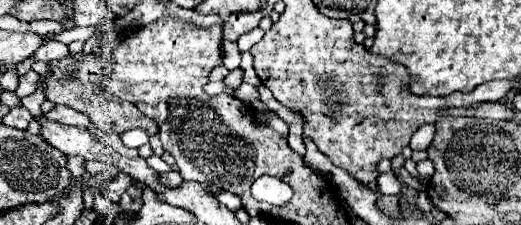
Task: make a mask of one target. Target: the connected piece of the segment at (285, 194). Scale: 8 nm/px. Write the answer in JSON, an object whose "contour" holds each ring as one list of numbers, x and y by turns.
{"contour":[[260,177,254,181,252,185,252,195,258,199,258,201,266,201,270,205,278,205,278,207,284,207,288,205,288,201,292,199,294,191,290,185,282,183,280,179,276,177]]}

